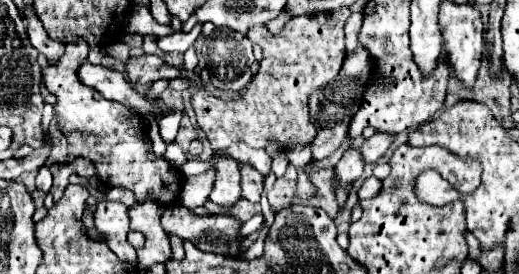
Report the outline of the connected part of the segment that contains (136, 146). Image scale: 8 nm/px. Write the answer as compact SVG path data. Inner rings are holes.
M72 41L66 43L64 55L56 63L42 65L42 83L56 97L54 113L58 121L58 129L68 139L68 149L76 157L92 159L98 171L98 179L106 187L126 187L134 191L138 201L158 201L172 203L180 195L180 185L172 185L172 167L164 159L156 159L154 153L148 151L148 141L144 141L144 117L126 109L118 101L104 99L98 91L82 85L78 79L80 65L88 61L88 43Z

